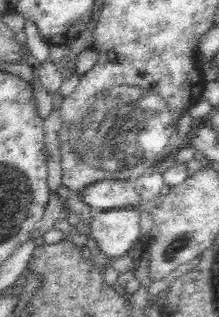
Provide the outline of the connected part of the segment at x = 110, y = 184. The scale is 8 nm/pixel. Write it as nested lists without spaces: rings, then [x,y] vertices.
[[[107,178],[103,181],[96,181],[79,189],[78,195],[94,209],[94,212],[125,207],[125,205],[143,204],[134,184],[125,178]]]

